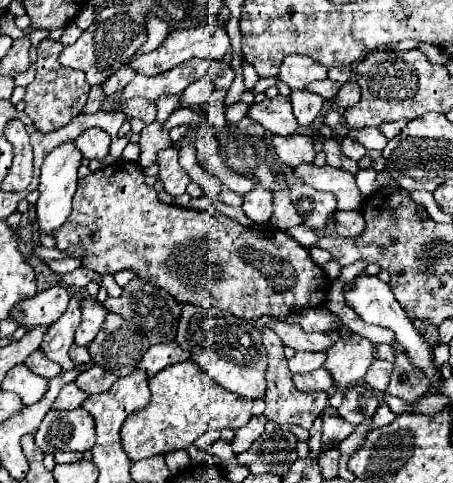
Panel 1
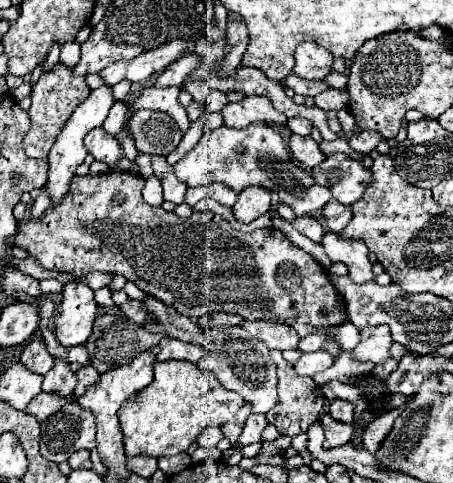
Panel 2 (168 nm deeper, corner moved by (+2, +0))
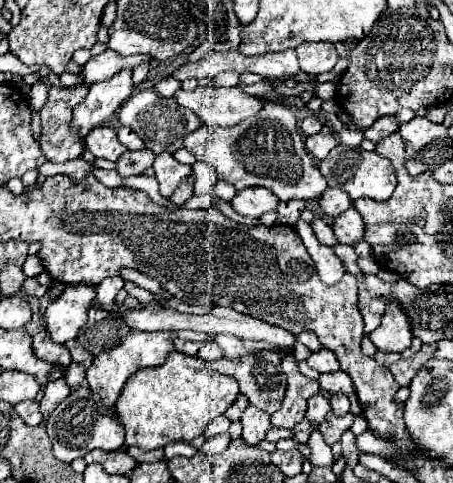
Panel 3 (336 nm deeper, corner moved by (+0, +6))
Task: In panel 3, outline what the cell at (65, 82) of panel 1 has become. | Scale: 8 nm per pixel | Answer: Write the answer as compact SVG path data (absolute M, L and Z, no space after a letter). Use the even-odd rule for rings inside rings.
M78 84L74 88L50 88L50 98L42 118L42 152L50 162L66 162L80 158L86 146L82 146L82 138L70 130L72 126L72 110L80 104L88 94L86 84Z

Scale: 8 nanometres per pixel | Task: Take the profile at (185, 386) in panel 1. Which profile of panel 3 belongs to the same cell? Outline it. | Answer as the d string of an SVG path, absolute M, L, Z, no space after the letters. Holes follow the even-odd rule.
M170 352L166 364L142 368L128 378L116 400L116 414L126 428L126 446L154 450L176 440L192 442L196 436L204 434L204 428L216 416L224 414L234 404L236 396L238 382L234 382L234 378L220 374L198 358Z

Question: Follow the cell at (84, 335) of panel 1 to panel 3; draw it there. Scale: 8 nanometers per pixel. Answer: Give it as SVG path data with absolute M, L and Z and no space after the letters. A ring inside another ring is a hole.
M68 286L58 302L48 304L44 322L54 342L68 342L76 338L82 324L86 324L90 302L96 298L94 286Z

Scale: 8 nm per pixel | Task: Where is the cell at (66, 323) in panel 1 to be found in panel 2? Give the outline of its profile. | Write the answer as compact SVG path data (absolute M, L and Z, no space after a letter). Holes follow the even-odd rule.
M54 358L52 370L44 376L42 390L44 392L60 392L60 394L68 396L74 392L76 384L78 384L78 378L70 370L70 362L62 360L62 358Z

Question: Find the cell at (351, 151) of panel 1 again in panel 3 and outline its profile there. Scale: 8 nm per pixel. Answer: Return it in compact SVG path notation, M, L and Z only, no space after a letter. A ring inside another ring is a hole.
M394 114L382 116L382 118L378 118L378 120L364 132L364 136L366 136L368 140L372 140L372 142L378 142L378 140L390 136L392 132L396 132L398 126L400 126L400 122L398 122L398 118L396 118Z

